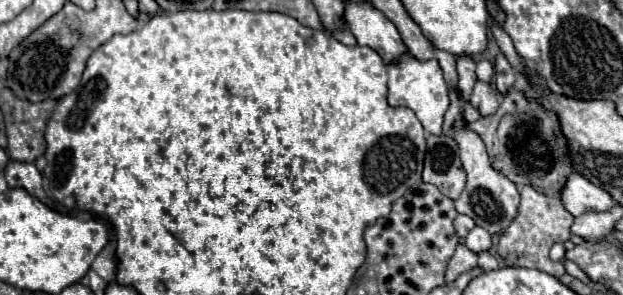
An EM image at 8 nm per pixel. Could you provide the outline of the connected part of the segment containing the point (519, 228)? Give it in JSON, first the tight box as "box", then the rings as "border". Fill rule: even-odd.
{"box":[497,186,573,276],"border":[[[523,186],[521,190],[521,204],[517,210],[517,216],[513,218],[511,226],[503,230],[497,252],[505,260],[515,260],[511,262],[513,266],[527,266],[527,268],[537,268],[543,270],[551,276],[563,276],[565,266],[563,262],[553,262],[549,258],[549,250],[555,242],[565,242],[571,236],[571,222],[573,216],[563,208],[559,198],[551,198],[547,194],[537,192],[533,186]]]}

